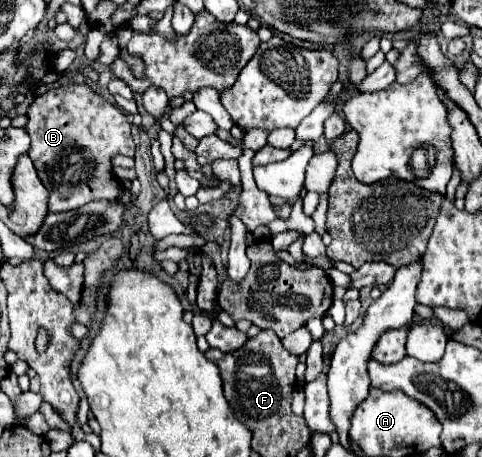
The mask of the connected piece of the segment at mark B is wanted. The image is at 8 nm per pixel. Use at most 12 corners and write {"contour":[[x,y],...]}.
{"contour":[[71,82],[24,128],[49,212],[117,200],[135,154],[121,108]]}

